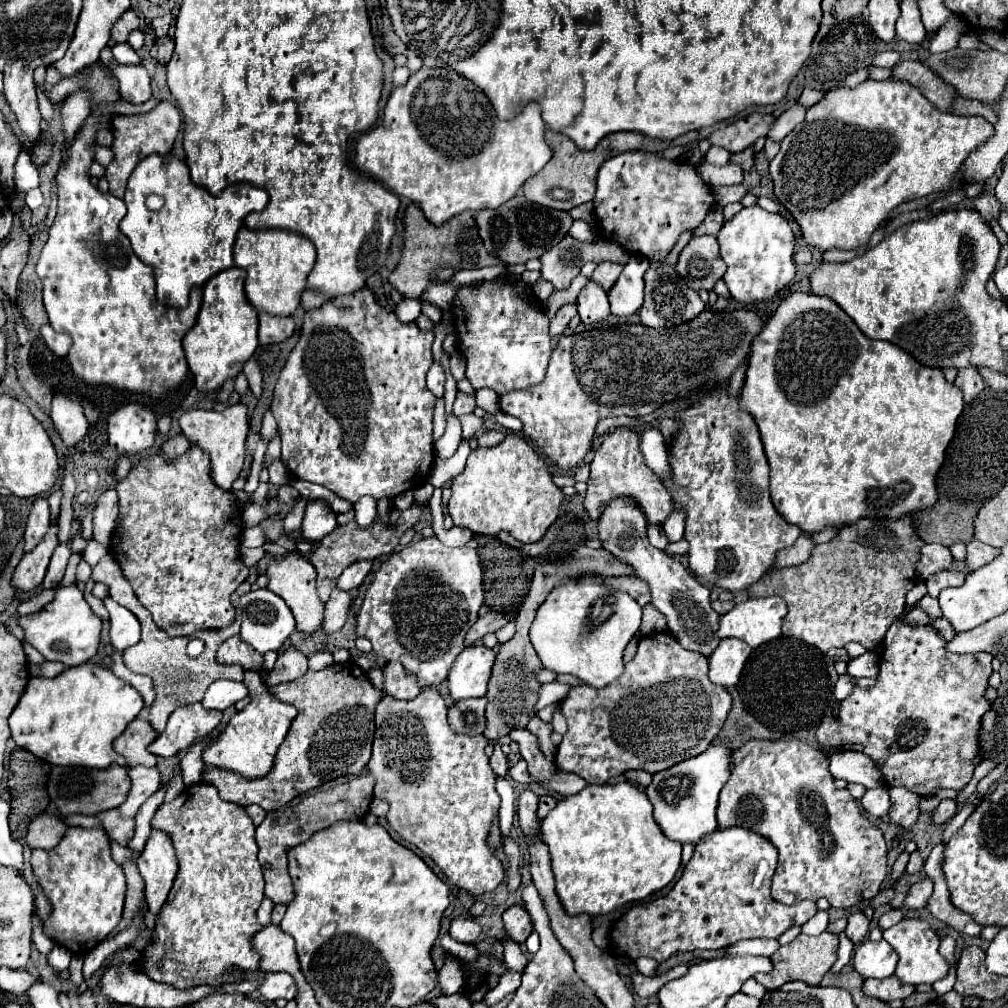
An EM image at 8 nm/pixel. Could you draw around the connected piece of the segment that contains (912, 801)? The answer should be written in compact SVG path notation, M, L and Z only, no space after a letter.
M890 787L890 817L905 829L912 828L918 820L918 795L906 787Z

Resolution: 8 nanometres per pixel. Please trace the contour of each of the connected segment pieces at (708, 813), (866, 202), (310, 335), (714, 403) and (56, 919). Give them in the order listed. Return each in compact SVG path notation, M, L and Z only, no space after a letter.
M714 745L710 751L704 751L694 759L686 759L684 763L652 775L652 783L646 787L646 797L654 805L654 821L668 839L674 839L682 845L696 845L704 835L716 829L718 793L730 777L730 753L732 751L726 745Z
M864 81L854 89L832 89L824 95L824 99L816 105L812 105L806 113L806 121L800 129L800 125L796 125L784 139L782 139L782 147L776 153L776 157L770 161L770 175L774 181L774 195L776 199L790 211L790 215L796 219L796 223L800 225L802 231L802 239L812 245L818 247L820 251L828 251L828 249L842 249L842 251L850 251L850 249L860 249L866 247L870 241L870 235L876 231L876 227L880 227L880 223L888 217L890 211L894 211L900 203L904 201L912 201L912 199L920 199L926 197L930 193L940 193L940 191L948 191L952 185L956 185L960 181L960 169L964 165L964 161L968 159L968 155L972 151L976 151L982 143L986 143L992 137L992 125L982 119L982 117L956 117L950 113L940 111L938 107L934 107L916 87L912 87L910 83L904 81Z
M364 287L362 291L358 291L354 295L330 299L322 307L306 311L304 323L300 329L300 339L298 339L296 347L292 349L286 365L280 371L278 383L274 387L272 407L270 407L278 421L278 431L282 437L282 461L284 461L286 469L290 471L290 475L300 481L318 483L318 485L330 489L332 493L336 493L338 497L348 499L350 503L356 503L362 495L370 495L374 499L382 499L382 497L392 499L402 491L414 489L414 483L416 483L416 487L426 483L428 473L434 463L432 413L434 413L434 405L436 405L436 395L426 387L426 371L432 363L432 341L434 341L432 331L422 331L422 329L418 329L416 323L402 323L394 315L394 311L382 309L376 303L376 299L368 287Z
M718 389L702 397L694 407L678 413L676 421L682 425L682 429L674 437L668 453L674 483L686 491L686 495L682 495L682 507L688 511L684 529L684 537L690 543L688 567L698 581L710 583L716 589L730 593L746 591L774 567L776 553L792 547L802 531L798 525L790 525L780 519L774 509L768 491L768 461L758 427L754 427L754 419L750 419L750 415L738 411L738 397L728 397L726 389Z
M70 827L54 849L34 849L30 857L36 883L44 889L52 913L44 921L44 933L72 955L86 955L110 935L124 911L124 871L110 857L110 841L102 827Z

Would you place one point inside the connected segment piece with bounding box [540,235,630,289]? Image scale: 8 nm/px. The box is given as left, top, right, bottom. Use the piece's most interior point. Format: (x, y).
(560, 264)

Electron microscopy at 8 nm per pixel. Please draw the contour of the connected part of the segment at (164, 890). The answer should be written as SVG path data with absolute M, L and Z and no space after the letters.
M152 831L142 851L142 859L138 859L138 871L146 883L144 895L152 915L160 913L170 893L176 869L178 861L170 837L162 831Z

